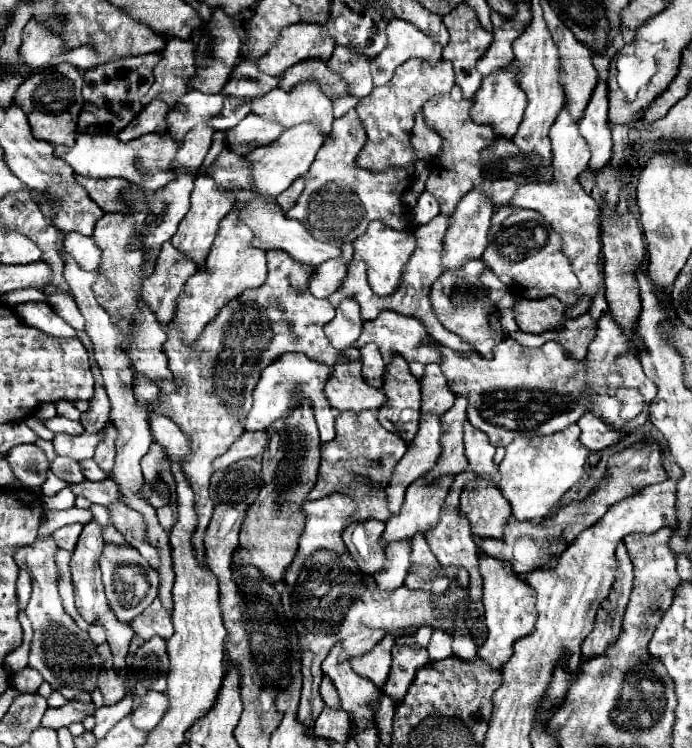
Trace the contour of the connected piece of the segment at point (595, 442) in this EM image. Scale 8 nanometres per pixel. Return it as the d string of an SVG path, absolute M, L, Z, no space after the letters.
M587 413L579 419L577 423L581 427L581 443L591 449L591 451L601 451L613 443L619 441L621 433L615 431L613 427L609 427L607 423L603 423L599 417L595 417L593 413Z

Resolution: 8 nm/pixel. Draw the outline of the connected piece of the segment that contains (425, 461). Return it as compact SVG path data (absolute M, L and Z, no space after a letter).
M431 413L431 415L421 417L419 433L407 445L407 453L395 465L393 475L385 487L391 515L397 515L401 511L407 487L417 483L437 463L437 457L441 453L441 445L439 445L441 433L443 431L441 431L441 417L439 415Z

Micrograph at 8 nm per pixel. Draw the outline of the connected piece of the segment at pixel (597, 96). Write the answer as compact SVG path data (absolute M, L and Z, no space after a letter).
M599 85L595 87L591 101L585 109L583 119L579 121L579 133L583 135L583 139L589 145L591 151L591 161L589 167L593 171L603 169L613 155L613 139L611 139L611 127L609 127L609 107L607 107L609 99L607 99L607 87Z

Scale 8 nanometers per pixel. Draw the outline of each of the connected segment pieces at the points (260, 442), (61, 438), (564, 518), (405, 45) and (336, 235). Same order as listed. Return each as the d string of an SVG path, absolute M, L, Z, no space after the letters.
M245 431L221 457L213 461L213 469L229 467L231 463L243 457L259 457L267 447L267 433L249 433Z
M59 433L53 437L53 447L55 447L55 453L57 455L65 455L65 457L71 457L75 461L83 461L83 459L91 459L93 453L95 453L95 447L97 443L101 441L101 433L81 433L81 435L65 435L65 433Z
M645 437L643 441L633 443L625 451L609 457L607 481L603 485L595 487L589 497L585 497L583 501L575 501L575 503L561 507L553 517L543 519L541 523L509 521L505 527L505 533L503 533L503 539L491 539L491 537L477 539L479 551L489 555L489 557L495 557L495 559L509 561L513 565L513 571L519 575L525 575L525 573L535 571L535 569L551 567L551 565L555 565L555 559L557 559L561 545L571 543L571 539L575 539L575 535L579 535L583 529L595 525L607 513L607 507L611 507L617 501L645 489L647 485L663 481L665 477L667 477L667 473L665 473L663 463L661 463L661 447L653 437Z
M391 19L387 35L387 47L371 59L371 75L375 85L387 83L395 69L413 57L427 59L429 63L437 63L441 59L443 47L439 47L439 43L431 43L429 35L423 35L423 31L403 19Z
M351 109L341 119L335 119L331 135L325 139L323 147L319 149L319 155L315 157L315 163L307 171L307 187L317 187L317 191L307 193L307 187L305 187L303 197L299 197L297 205L285 213L289 219L297 219L299 223L303 223L307 227L307 231L311 231L321 241L343 241L347 237L347 243L351 243L359 235L363 235L363 231L367 229L367 223L371 219L379 219L379 221L387 223L387 227L399 229L399 231L407 231L411 227L411 221L409 221L409 215L407 215L407 209L405 209L401 197L403 197L407 188L410 189L412 179L410 171L413 171L413 182L415 169L411 165L403 167L403 169L401 167L389 167L383 173L373 173L373 171L361 169L357 165L357 155L363 149L365 141L367 141L367 133L365 133L355 109Z

